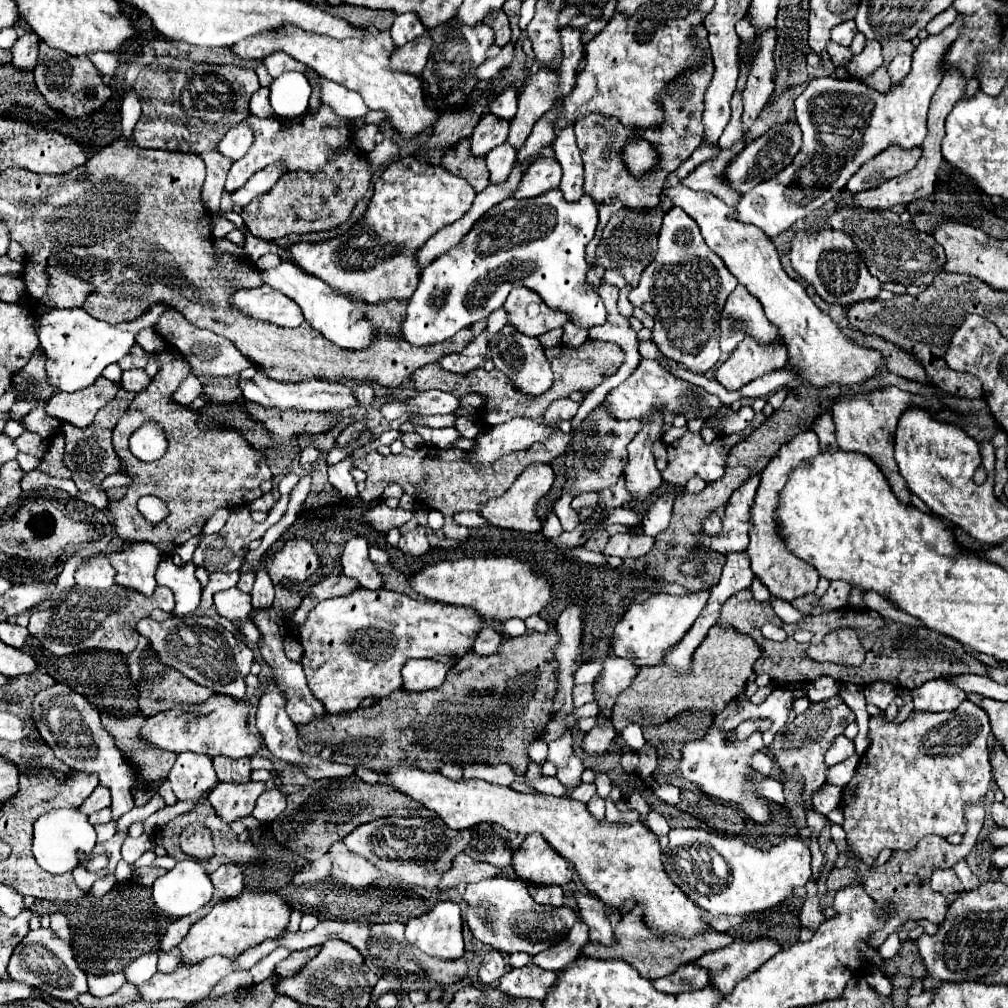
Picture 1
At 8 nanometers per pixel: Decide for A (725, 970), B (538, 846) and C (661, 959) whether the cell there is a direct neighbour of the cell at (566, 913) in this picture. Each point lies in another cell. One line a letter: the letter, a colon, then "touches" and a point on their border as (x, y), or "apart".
A: apart
B: touches (521, 880)
C: apart

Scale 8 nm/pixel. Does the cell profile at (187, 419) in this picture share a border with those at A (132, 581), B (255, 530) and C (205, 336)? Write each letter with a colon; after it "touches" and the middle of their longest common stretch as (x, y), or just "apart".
A: touches (149, 541)
B: touches (238, 507)
C: touches (189, 366)

